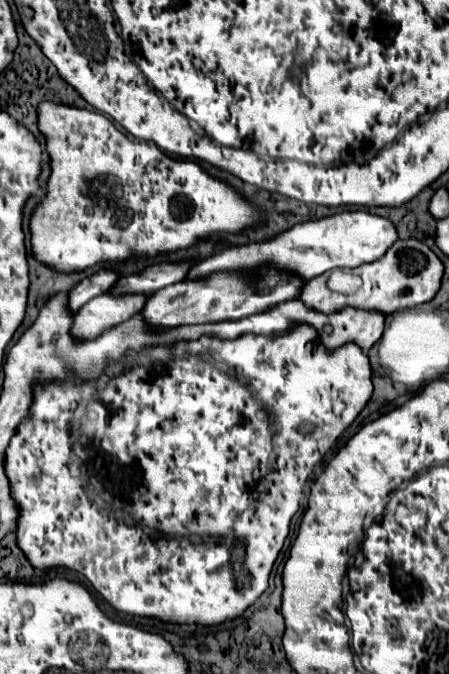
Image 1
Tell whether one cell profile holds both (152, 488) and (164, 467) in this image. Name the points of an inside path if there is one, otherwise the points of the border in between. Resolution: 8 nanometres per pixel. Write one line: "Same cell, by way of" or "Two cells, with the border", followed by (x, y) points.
Same cell, by way of (158, 476)

